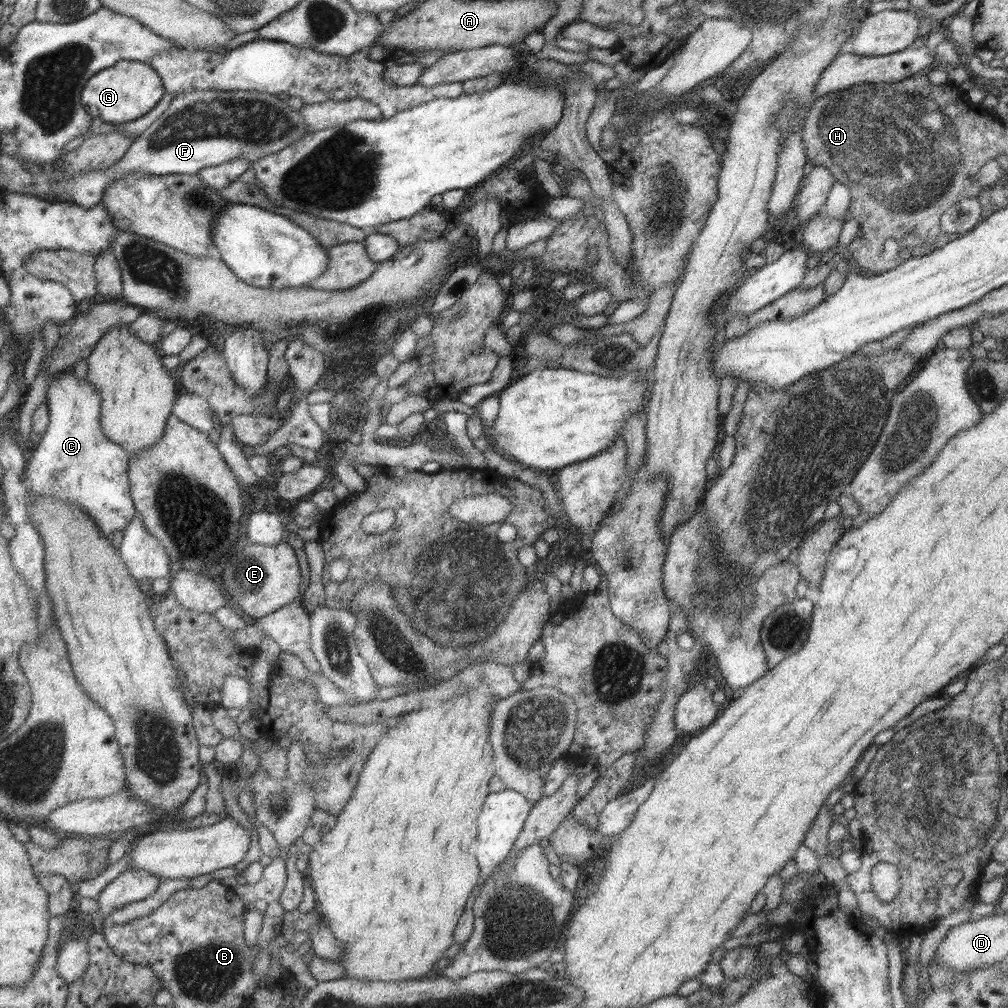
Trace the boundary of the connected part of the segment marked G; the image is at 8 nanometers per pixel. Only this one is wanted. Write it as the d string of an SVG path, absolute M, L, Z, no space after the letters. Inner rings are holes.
M119 60L87 80L80 93L80 103L92 118L121 124L147 114L163 98L164 92L160 77L151 65L135 60Z

